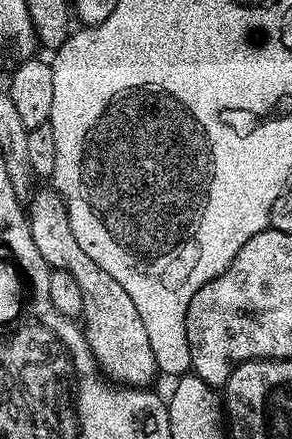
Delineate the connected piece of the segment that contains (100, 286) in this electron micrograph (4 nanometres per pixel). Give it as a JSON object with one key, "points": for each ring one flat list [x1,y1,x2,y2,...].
{"points":[[53,186,42,187,30,199,28,218,32,241,36,241,36,249,40,249,40,257,51,269,64,269,76,277,82,294,81,326,86,332,88,345,98,358,102,374,115,384,124,387,149,388,154,374,160,371,156,361,156,353,152,353,152,344,148,341,148,332,144,329,144,321,140,321,140,313,136,309,132,297,128,297,124,285,116,281,116,277,104,273,80,244,72,233,68,221,66,203]]}

